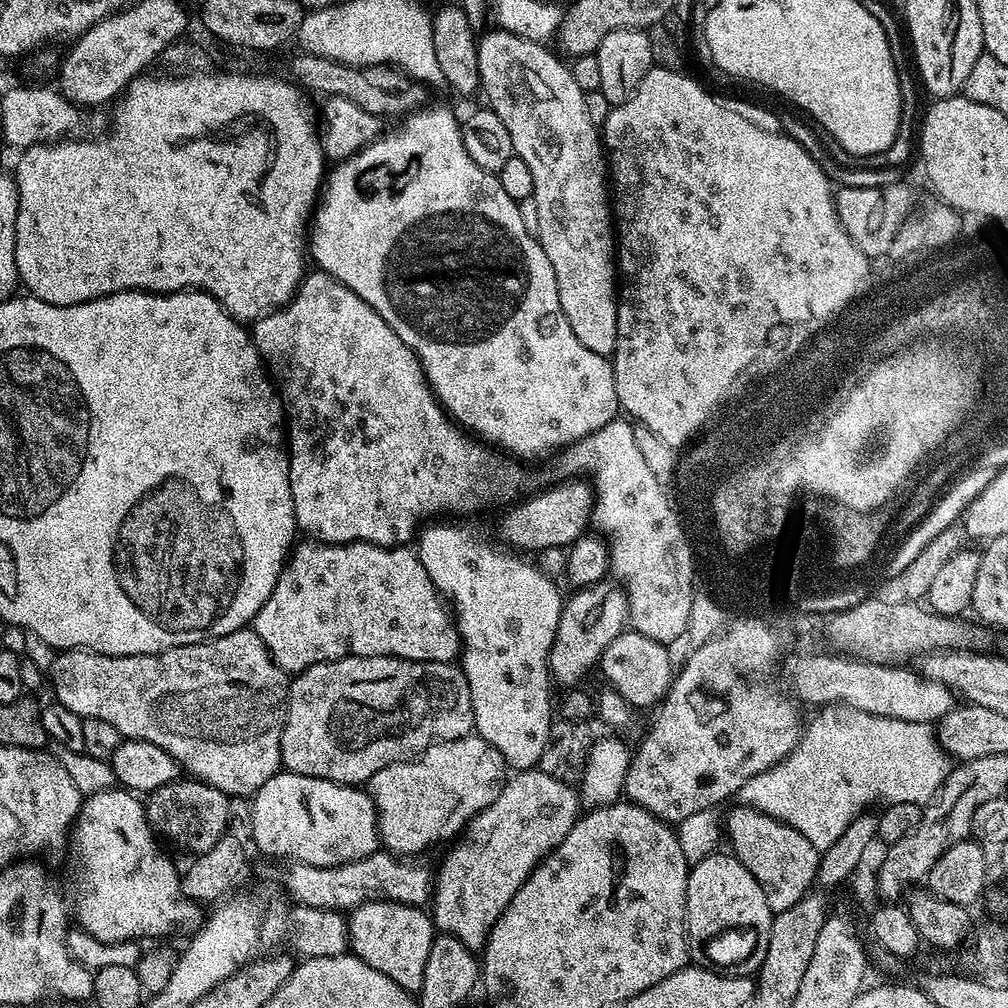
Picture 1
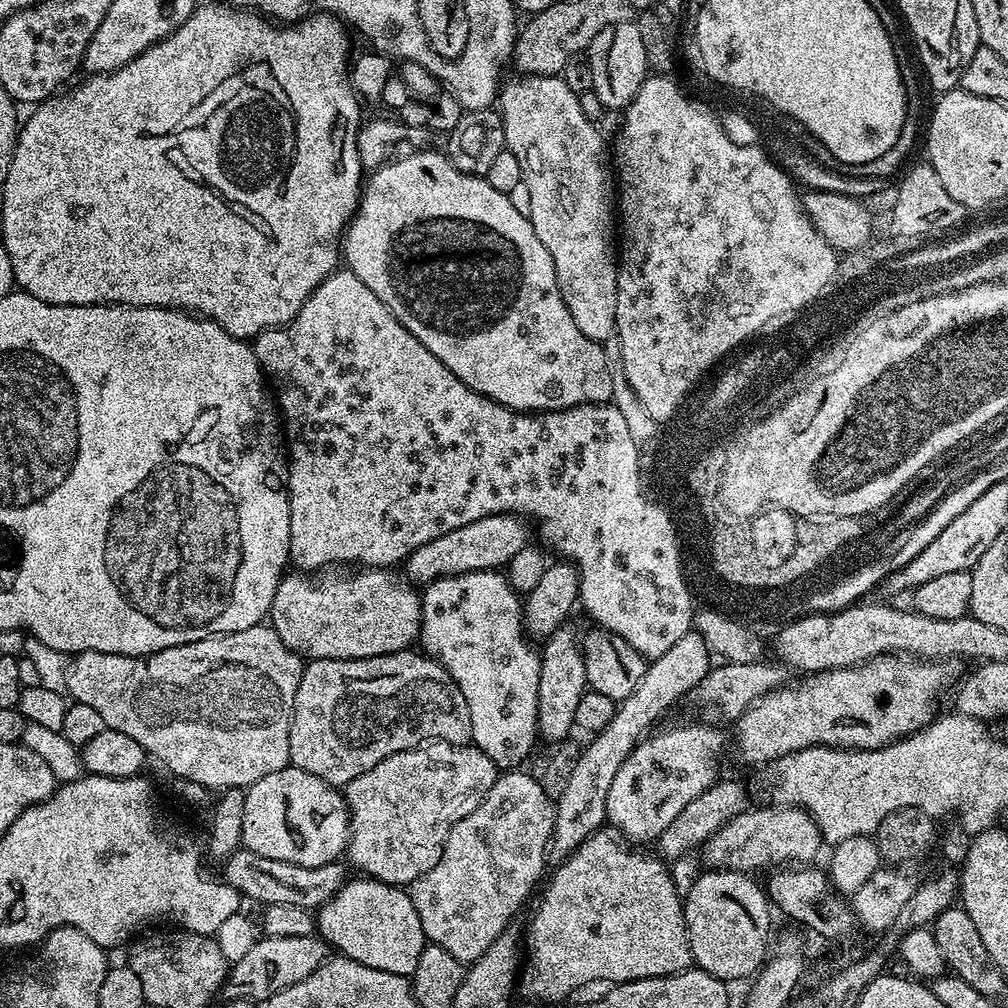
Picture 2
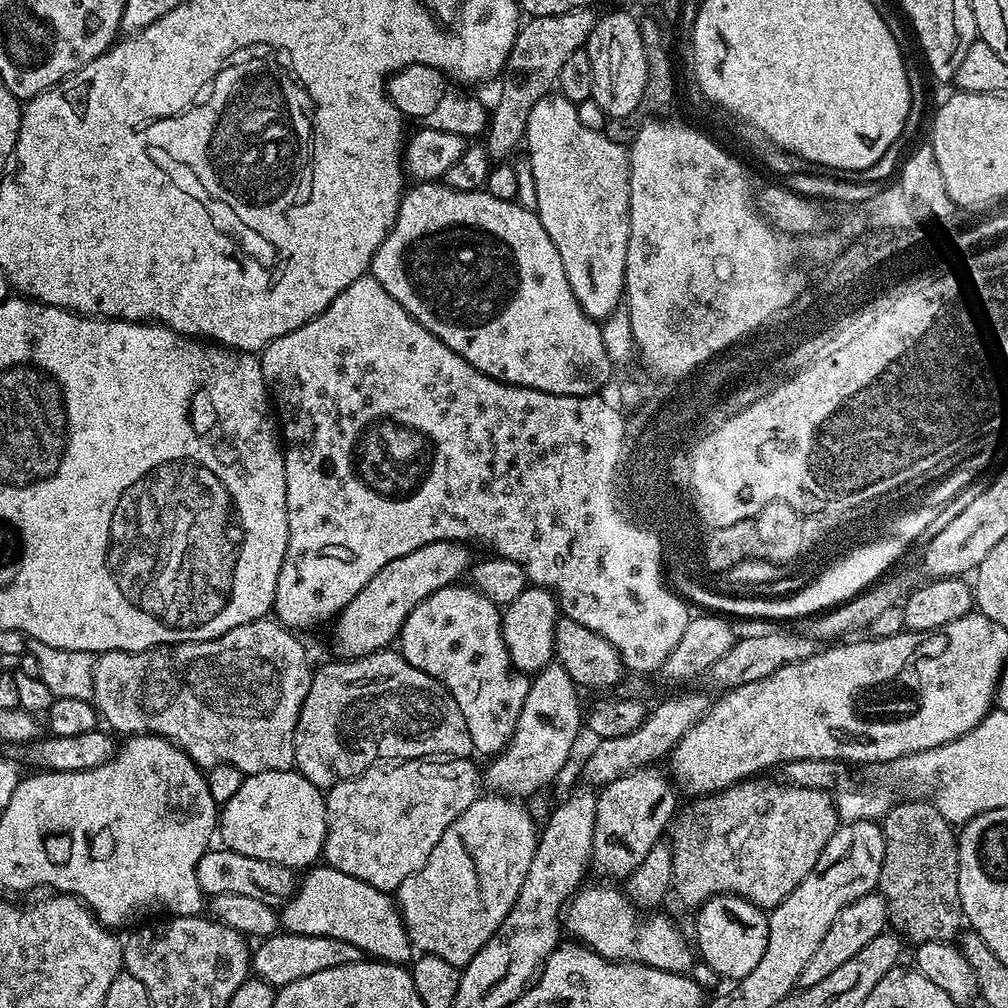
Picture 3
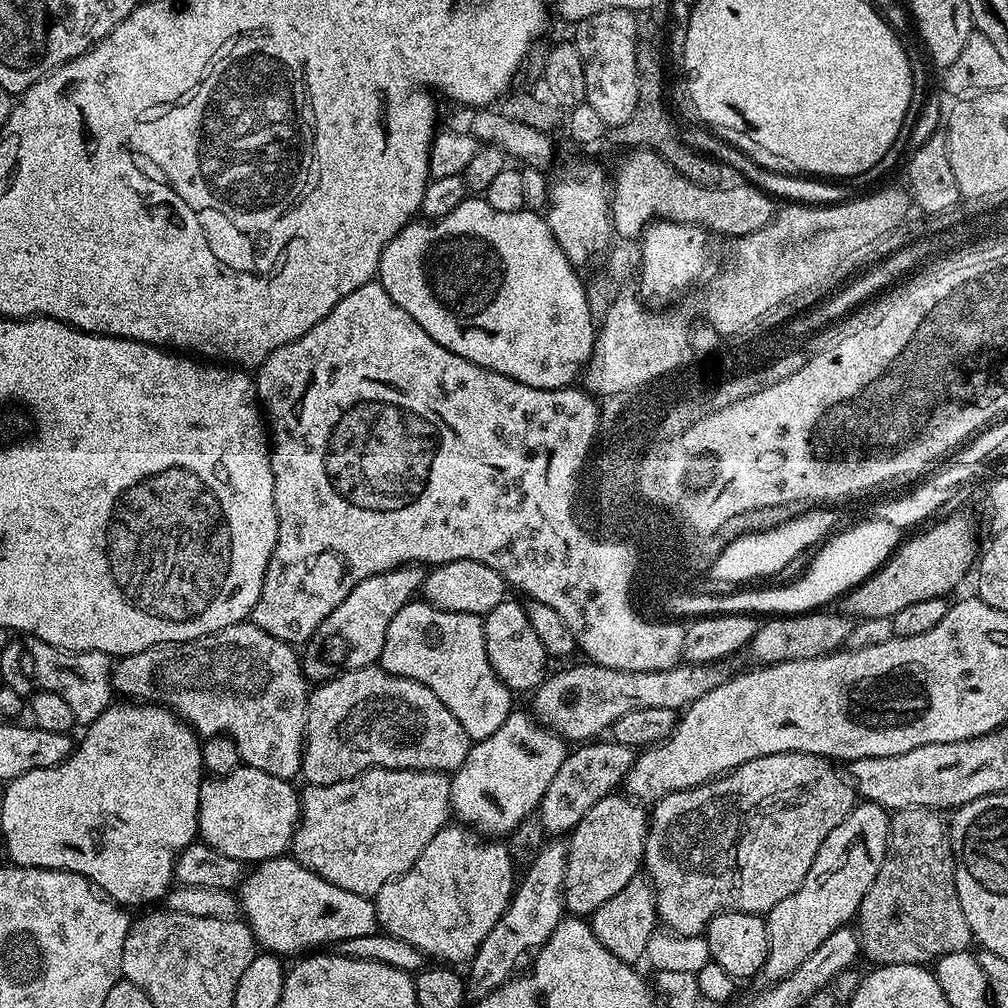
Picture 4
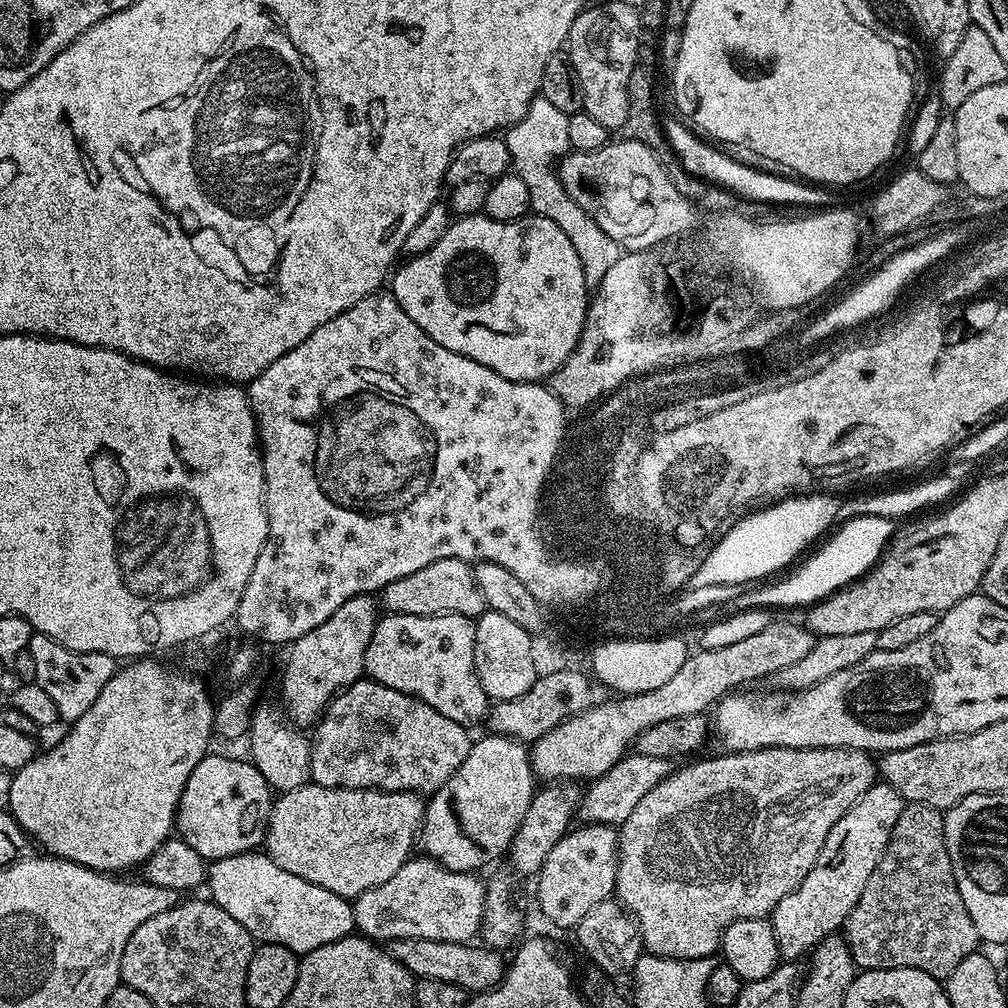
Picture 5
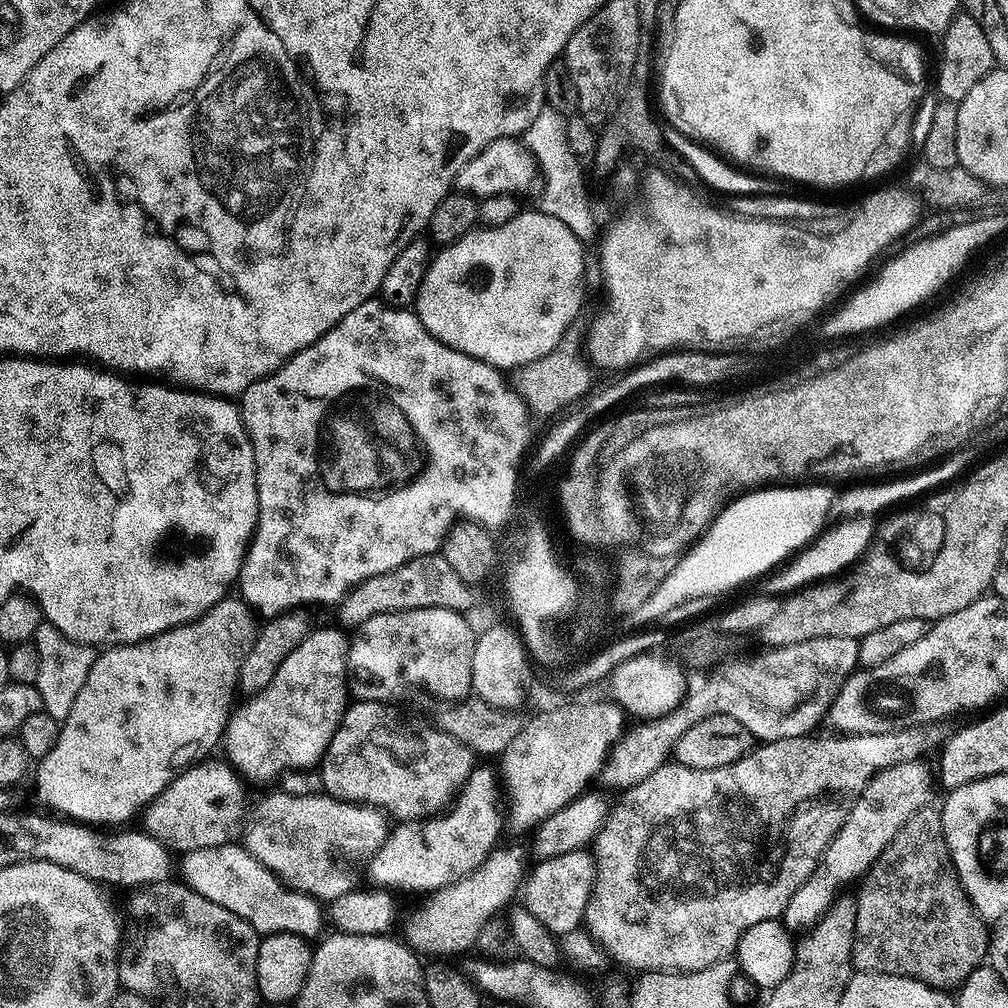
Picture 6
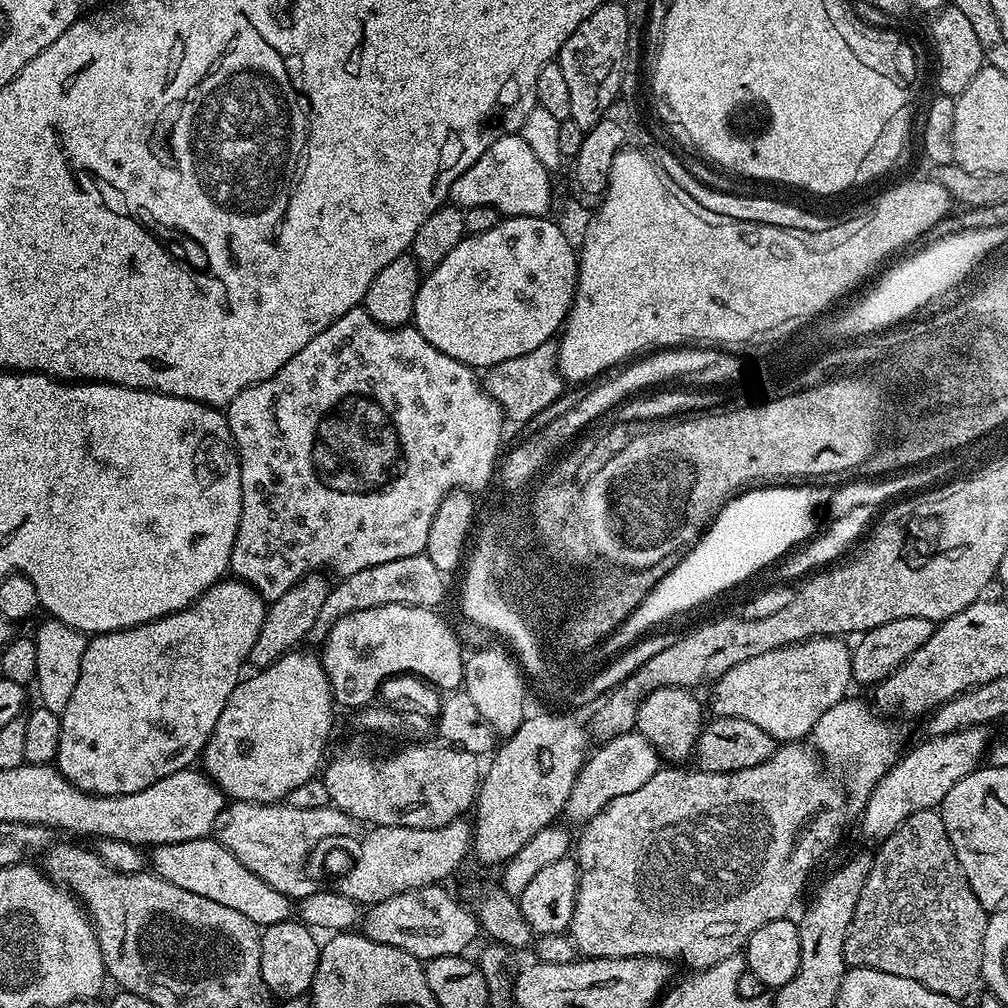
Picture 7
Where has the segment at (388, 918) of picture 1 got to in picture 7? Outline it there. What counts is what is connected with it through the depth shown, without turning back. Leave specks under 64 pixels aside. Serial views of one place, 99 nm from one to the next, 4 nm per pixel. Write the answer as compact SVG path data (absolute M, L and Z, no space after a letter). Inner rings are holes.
M215 838L157 844L151 852L150 868L155 875L166 882L174 882L174 886L181 890L190 890L190 894L202 894L202 898L210 898L210 902L230 906L230 910L246 914L246 918L250 918L250 922L257 926L277 924L293 915L294 904L289 897L266 886L266 882L262 882L262 878L256 874L250 874L250 870L246 870L238 858L234 858L234 854L230 854L230 850L226 850L226 846L222 846Z

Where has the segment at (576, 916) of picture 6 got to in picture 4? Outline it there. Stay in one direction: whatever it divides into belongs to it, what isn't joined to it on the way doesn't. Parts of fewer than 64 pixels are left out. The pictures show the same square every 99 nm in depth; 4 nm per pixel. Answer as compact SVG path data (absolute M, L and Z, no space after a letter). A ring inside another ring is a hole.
M613 794L594 802L590 810L578 822L567 837L568 861L564 867L564 906L571 915L581 918L591 917L592 913L602 906L602 902L610 902L618 890L622 890L641 871L644 863L644 843L648 833L649 813L644 812L637 801L624 794Z

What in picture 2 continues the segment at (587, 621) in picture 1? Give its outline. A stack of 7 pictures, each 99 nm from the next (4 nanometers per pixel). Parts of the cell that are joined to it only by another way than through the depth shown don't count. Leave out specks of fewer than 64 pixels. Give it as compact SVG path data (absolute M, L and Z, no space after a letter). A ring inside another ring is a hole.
M571 626L554 630L543 643L540 652L540 677L538 678L538 736L541 741L549 740L552 746L567 741L567 736L574 732L576 719L574 710L582 702L588 688L584 653L578 632Z

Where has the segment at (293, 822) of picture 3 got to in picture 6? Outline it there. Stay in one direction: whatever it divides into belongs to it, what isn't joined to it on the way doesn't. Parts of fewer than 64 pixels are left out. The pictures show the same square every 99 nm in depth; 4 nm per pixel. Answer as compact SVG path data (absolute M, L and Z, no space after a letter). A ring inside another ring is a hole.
M211 760L197 762L192 767L185 768L179 776L168 783L162 794L158 794L152 799L151 804L143 809L143 831L163 842L173 853L183 854L190 850L227 844L233 839L232 831L236 827L239 829L245 819L245 781L231 764L219 764L218 761Z

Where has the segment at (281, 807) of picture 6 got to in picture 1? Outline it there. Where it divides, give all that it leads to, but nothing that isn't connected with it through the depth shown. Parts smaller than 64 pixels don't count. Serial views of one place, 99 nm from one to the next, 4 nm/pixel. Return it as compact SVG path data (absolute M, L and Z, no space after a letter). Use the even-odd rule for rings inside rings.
M475 734L439 741L417 759L378 770L368 780L366 791L376 807L380 844L401 858L416 858L431 844L451 841L456 831L457 835L472 817L498 798L509 775L502 754Z

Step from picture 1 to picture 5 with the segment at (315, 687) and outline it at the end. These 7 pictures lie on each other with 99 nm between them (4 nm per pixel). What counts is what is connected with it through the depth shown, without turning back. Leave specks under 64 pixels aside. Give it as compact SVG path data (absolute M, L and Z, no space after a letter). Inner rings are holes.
M367 678L336 693L314 731L310 736L311 783L327 788L377 788L379 792L437 792L462 766L474 743L465 725L450 722L434 706Z

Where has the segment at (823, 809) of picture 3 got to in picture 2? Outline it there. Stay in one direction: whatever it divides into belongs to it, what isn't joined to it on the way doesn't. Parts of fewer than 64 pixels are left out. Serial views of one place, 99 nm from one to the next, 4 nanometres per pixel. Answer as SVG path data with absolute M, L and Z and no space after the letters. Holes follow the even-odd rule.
M771 806L772 808L753 807L747 812L738 814L729 824L723 824L719 832L715 832L709 838L707 844L703 845L705 865L713 869L724 869L730 872L743 872L745 874L755 873L755 868L768 868L776 870L781 866L804 866L820 852L822 837L820 828L816 824L816 819L803 808L793 808L791 806Z

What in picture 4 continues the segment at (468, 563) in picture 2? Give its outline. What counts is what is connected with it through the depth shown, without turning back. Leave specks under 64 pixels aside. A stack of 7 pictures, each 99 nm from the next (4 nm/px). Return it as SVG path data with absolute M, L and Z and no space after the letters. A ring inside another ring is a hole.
M405 566L358 582L358 586L346 594L346 602L342 602L342 606L338 606L312 635L306 648L308 657L305 655L302 660L305 677L312 682L323 682L332 679L343 668L373 667L382 654L382 642L386 642L386 630L394 614L423 589L425 575L423 567Z

